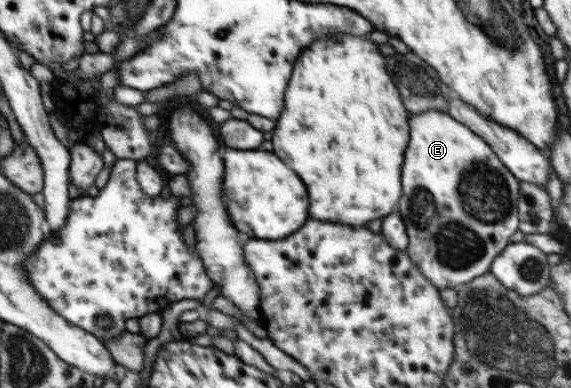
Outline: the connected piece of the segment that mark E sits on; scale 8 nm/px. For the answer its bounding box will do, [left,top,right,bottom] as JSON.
[398,110,521,291]

